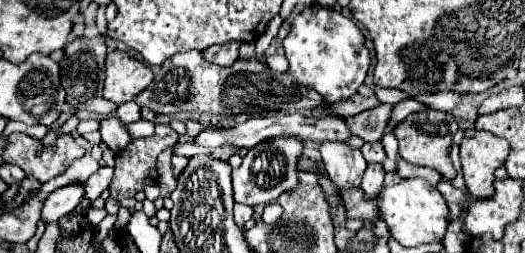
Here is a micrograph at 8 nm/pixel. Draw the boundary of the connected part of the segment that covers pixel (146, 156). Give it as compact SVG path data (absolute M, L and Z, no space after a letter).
M158 125L158 127L156 127L156 133L154 133L152 137L130 141L130 145L116 155L114 181L112 181L112 185L110 185L110 195L112 195L122 207L128 207L130 211L134 211L134 205L136 205L134 195L136 195L138 191L142 191L146 185L158 181L156 157L158 157L164 149L174 147L176 143L178 143L178 133L176 133L170 125Z

